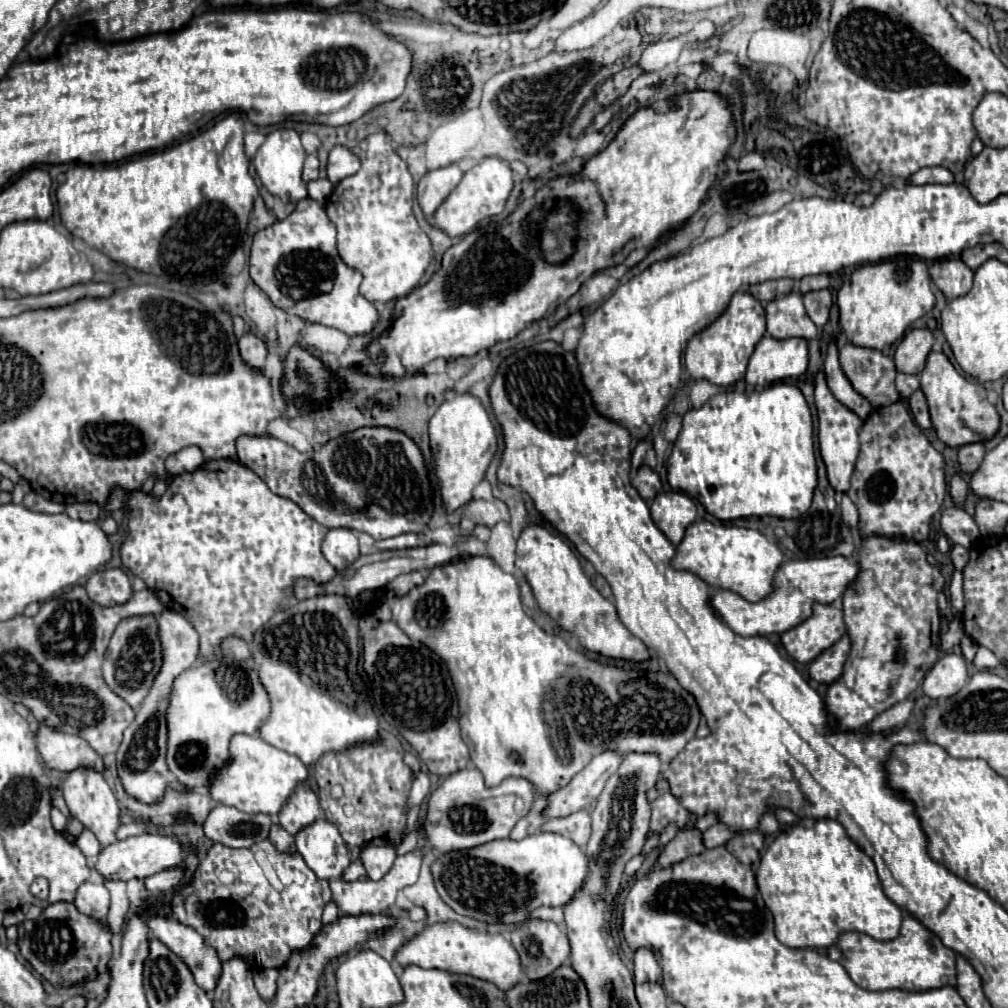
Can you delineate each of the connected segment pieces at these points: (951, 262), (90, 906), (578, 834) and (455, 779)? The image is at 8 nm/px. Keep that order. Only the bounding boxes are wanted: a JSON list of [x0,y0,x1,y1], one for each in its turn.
[[928,258,974,300],[74,882,110,920],[542,810,592,848],[424,768,534,854]]

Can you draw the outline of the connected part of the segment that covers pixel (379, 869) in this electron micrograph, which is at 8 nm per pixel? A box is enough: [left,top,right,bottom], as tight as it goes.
[360,846,398,880]

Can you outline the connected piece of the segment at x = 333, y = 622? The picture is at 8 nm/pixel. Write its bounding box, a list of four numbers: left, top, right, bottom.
[250,594,382,772]

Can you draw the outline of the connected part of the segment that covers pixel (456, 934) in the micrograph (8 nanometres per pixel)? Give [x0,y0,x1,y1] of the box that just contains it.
[394,922,524,990]

